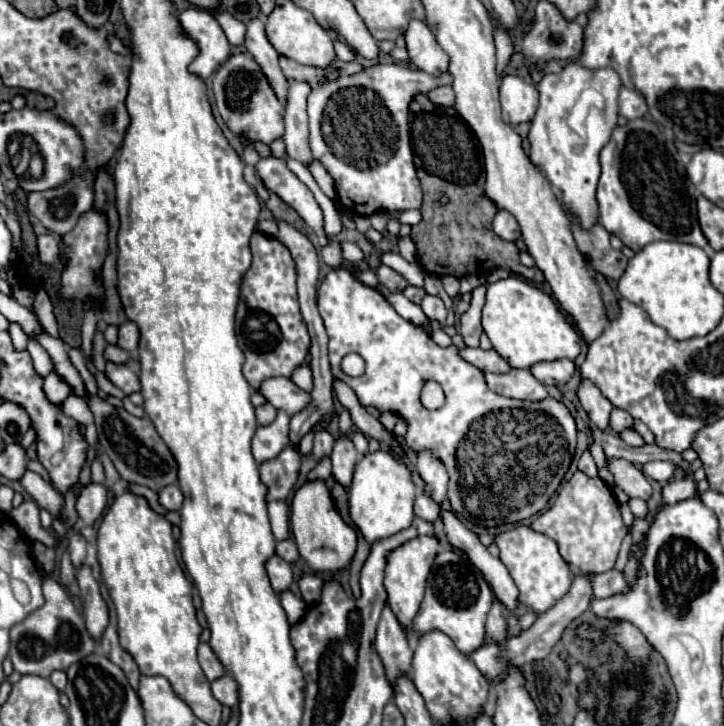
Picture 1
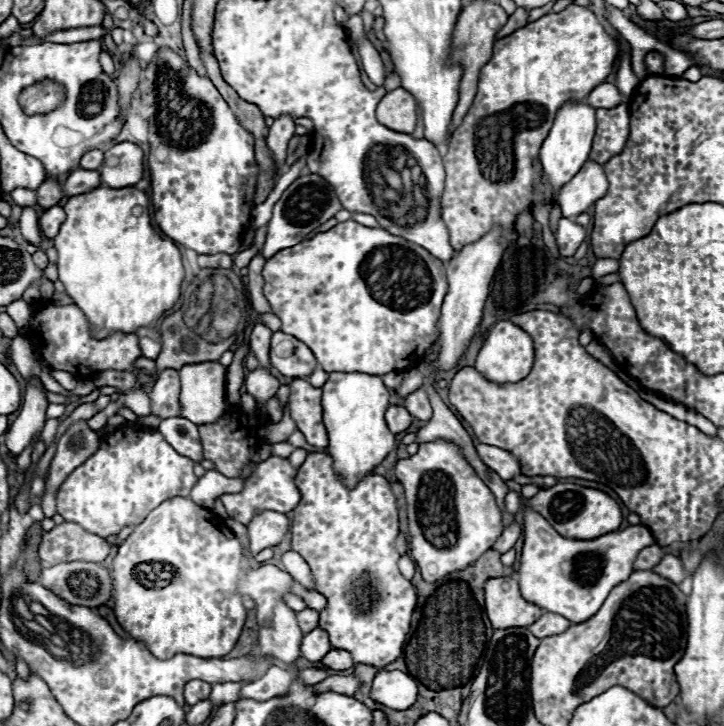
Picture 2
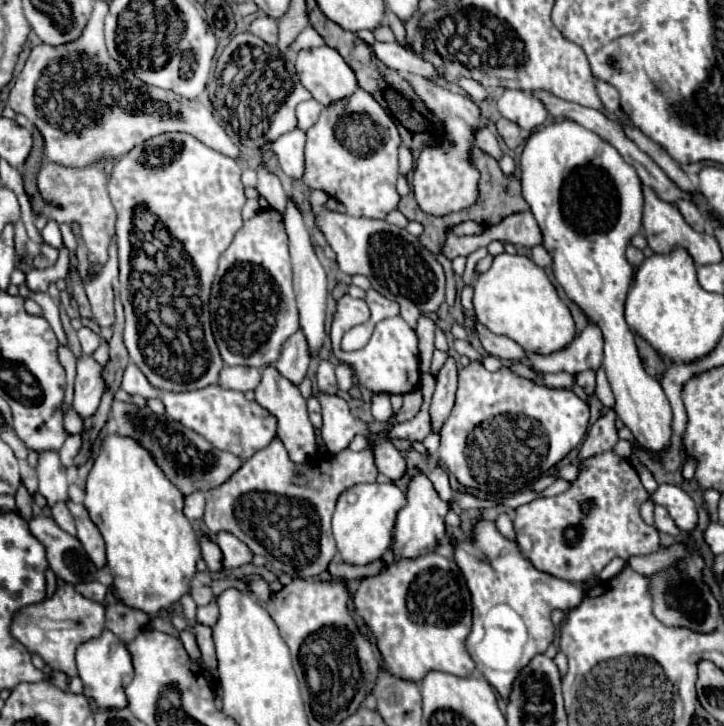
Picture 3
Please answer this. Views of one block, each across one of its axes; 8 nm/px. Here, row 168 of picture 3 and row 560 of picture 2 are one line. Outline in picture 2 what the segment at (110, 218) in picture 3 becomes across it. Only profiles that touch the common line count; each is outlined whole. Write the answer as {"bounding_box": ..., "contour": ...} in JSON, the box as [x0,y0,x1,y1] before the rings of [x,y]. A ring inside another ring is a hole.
{"bounding_box":[40,522,110,566],"contour":[[[72,522],[54,526],[50,532],[42,536],[40,544],[40,560],[44,566],[72,560],[100,564],[106,560],[108,552],[110,544],[104,538],[90,534]]]}

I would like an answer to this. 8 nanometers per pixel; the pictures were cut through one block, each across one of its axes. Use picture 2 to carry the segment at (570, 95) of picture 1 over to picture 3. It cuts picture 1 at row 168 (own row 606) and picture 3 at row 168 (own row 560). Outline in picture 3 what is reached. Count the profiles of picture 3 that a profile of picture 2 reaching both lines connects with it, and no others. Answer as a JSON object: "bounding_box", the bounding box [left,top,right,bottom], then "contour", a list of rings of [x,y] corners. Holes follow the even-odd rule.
{"bounding_box":[520,120,672,452],"contour":[[[562,120],[554,124],[546,124],[538,132],[532,132],[526,140],[524,152],[520,156],[520,170],[522,170],[522,196],[534,214],[540,232],[542,232],[542,246],[552,256],[552,272],[556,282],[562,286],[566,296],[580,306],[588,322],[594,322],[604,334],[604,362],[602,368],[608,376],[612,392],[616,396],[614,410],[618,418],[632,430],[638,444],[650,452],[658,452],[668,446],[672,430],[672,410],[668,406],[668,398],[656,378],[646,374],[636,344],[634,334],[624,320],[624,298],[634,278],[634,270],[626,260],[626,248],[630,238],[642,226],[642,182],[618,154],[618,150],[600,138],[596,132],[586,130],[574,120]]]}

